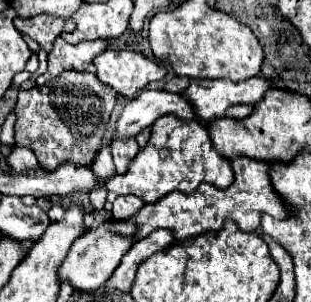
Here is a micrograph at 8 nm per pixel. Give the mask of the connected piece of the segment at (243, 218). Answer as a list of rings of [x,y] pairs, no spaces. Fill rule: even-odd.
[[[235,157],[231,159],[231,167],[235,173],[235,181],[227,189],[217,189],[209,183],[199,185],[195,193],[179,193],[173,191],[167,197],[159,199],[157,203],[145,205],[129,223],[117,223],[111,227],[111,231],[117,231],[121,235],[131,233],[131,223],[139,225],[139,239],[147,237],[151,231],[165,227],[175,233],[175,239],[185,239],[185,237],[195,237],[203,231],[219,231],[225,223],[225,219],[233,219],[239,229],[243,231],[255,231],[261,221],[261,213],[269,213],[275,219],[285,219],[291,217],[291,207],[275,193],[271,185],[271,163],[265,161],[255,161],[247,157]]]

